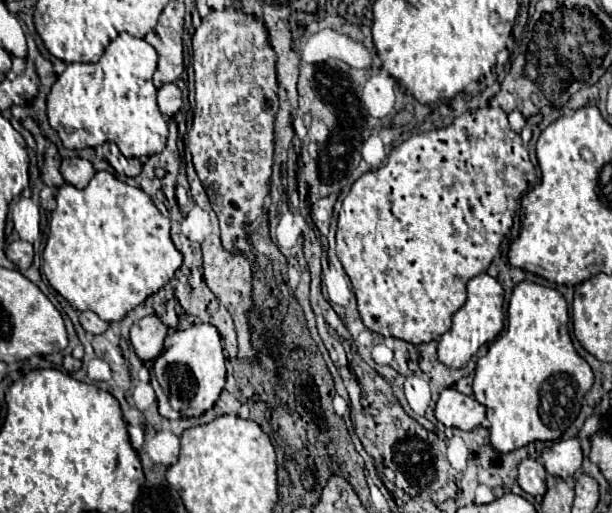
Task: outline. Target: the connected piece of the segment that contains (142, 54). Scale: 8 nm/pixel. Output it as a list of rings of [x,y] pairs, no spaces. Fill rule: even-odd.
[[[121,32],[105,50],[99,62],[95,64],[69,64],[67,70],[57,76],[55,84],[47,94],[47,116],[51,128],[57,130],[61,140],[67,140],[69,148],[97,148],[105,142],[117,144],[125,158],[141,158],[143,162],[153,154],[161,152],[167,142],[167,122],[157,108],[157,88],[151,78],[157,68],[157,52],[151,44],[141,38]]]

